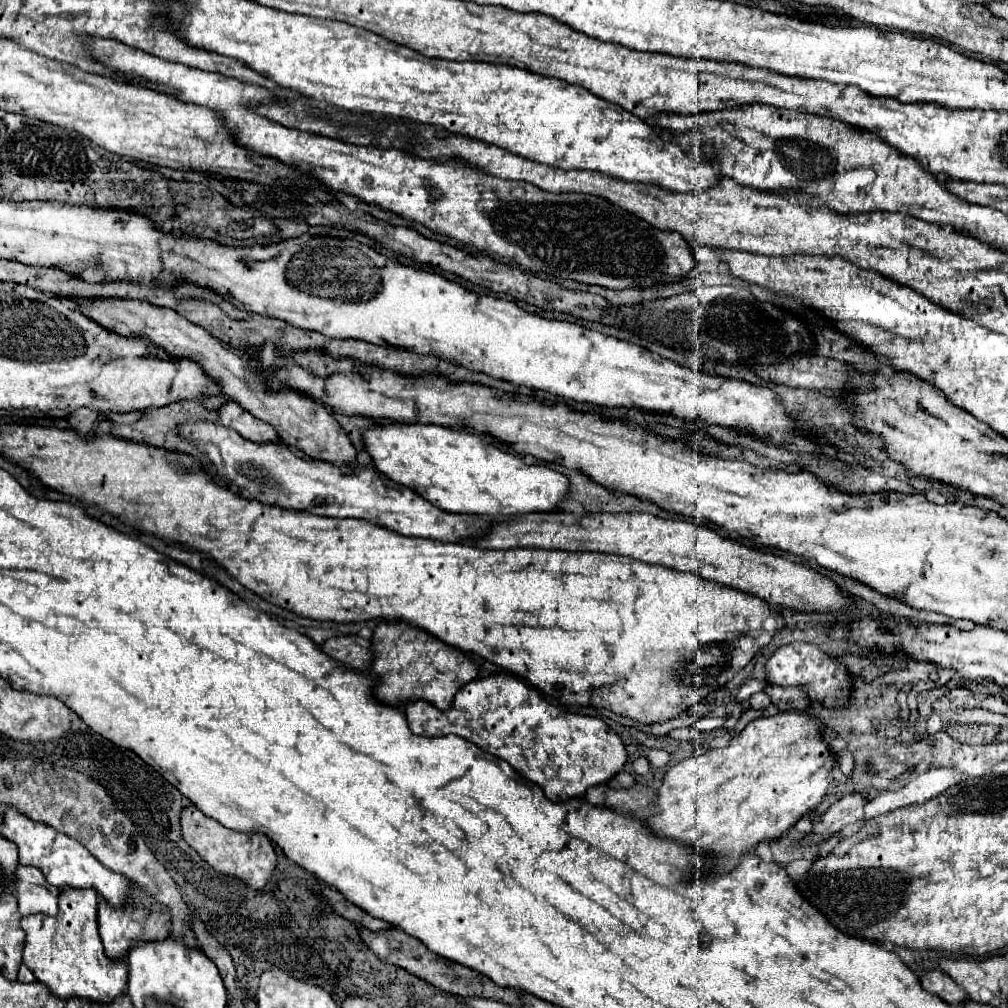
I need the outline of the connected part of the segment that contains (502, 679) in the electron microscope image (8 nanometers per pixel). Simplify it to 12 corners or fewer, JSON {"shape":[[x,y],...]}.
{"shape":[[514,675],[466,683],[448,711],[406,705],[414,735],[454,733],[552,801],[628,761],[598,717]]}

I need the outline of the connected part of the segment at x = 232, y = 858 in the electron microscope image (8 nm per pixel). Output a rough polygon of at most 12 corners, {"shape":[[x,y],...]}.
{"shape":[[190,805],[184,841],[218,873],[262,891],[276,869],[266,835]]}

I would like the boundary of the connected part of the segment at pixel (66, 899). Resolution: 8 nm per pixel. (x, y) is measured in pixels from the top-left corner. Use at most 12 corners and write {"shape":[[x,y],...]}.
{"shape":[[94,891],[22,917],[24,965],[58,999],[112,1003],[128,965],[110,963]]}

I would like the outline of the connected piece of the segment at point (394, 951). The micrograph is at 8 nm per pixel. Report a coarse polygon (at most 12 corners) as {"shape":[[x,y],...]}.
{"shape":[[398,927],[374,933],[364,943],[452,995],[482,995],[518,1005],[518,991],[432,953]]}

